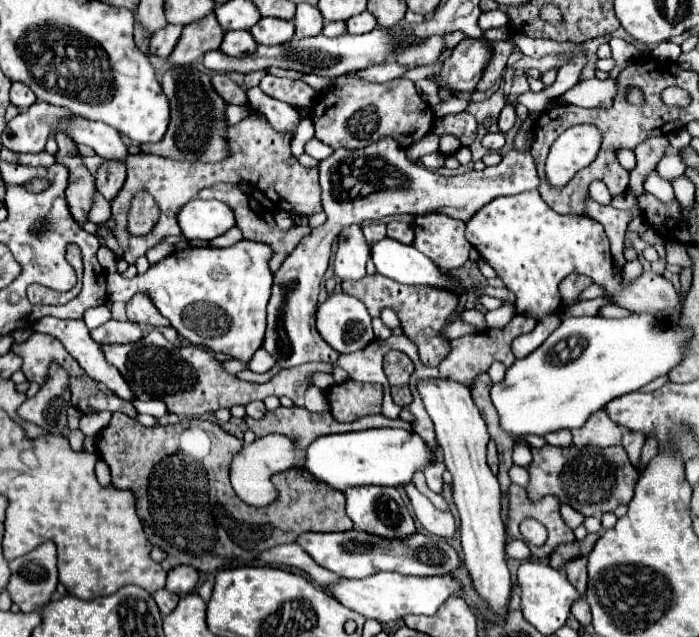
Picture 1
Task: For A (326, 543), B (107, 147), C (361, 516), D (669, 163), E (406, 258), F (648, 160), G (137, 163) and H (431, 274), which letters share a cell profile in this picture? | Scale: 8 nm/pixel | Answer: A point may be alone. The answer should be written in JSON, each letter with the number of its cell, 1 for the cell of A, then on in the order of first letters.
{"A":1,"B":2,"C":3,"D":4,"E":5,"F":6,"G":7,"H":5}

